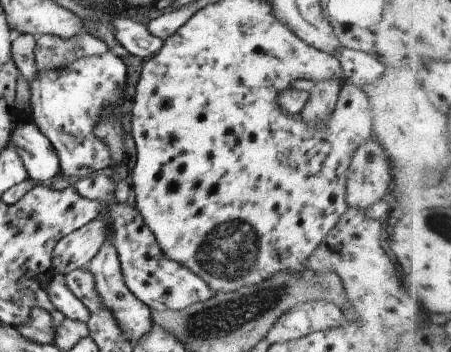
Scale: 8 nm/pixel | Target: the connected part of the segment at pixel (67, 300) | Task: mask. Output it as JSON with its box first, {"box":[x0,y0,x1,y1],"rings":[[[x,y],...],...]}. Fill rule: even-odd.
{"box":[46,273,91,324],"rings":[[[57,273],[51,280],[46,294],[50,296],[51,303],[65,316],[65,319],[86,324],[89,322],[91,318],[89,309],[69,290],[64,275]]]}

